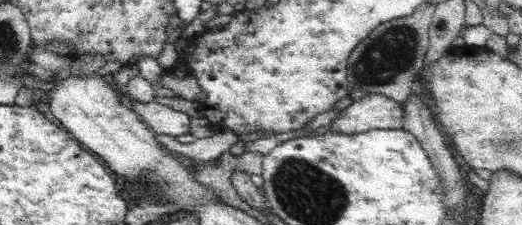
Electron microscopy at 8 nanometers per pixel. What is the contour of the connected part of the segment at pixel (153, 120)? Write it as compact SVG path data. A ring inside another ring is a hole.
M116 86L116 88L121 94L125 95L127 103L131 105L135 113L140 115L142 120L158 134L177 137L177 135L190 133L190 122L187 114L173 110L153 100L149 103L139 102L129 94L126 86Z

